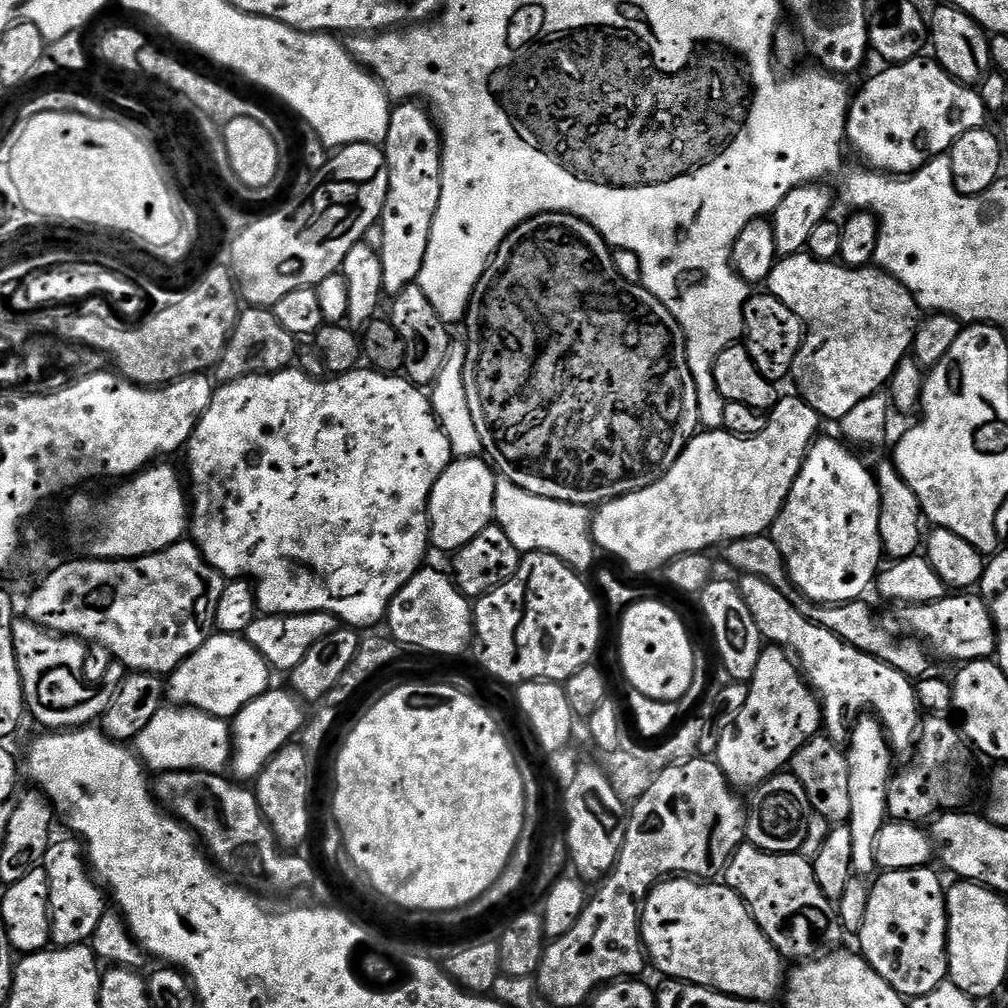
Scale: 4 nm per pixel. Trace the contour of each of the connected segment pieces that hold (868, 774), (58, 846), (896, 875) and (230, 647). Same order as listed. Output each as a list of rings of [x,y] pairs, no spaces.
[[[865,714],[856,721],[852,728],[852,734],[848,738],[846,745],[846,755],[850,766],[850,818],[847,826],[850,830],[850,842],[853,844],[851,852],[854,853],[852,859],[852,875],[856,878],[872,878],[877,875],[876,867],[876,843],[878,842],[878,830],[889,819],[888,815],[888,784],[892,781],[894,767],[892,759],[894,753],[888,743],[888,735],[885,734],[880,719],[871,714]]]
[[[76,838],[67,839],[57,839],[48,847],[42,865],[48,879],[48,913],[52,919],[51,943],[57,949],[87,945],[106,910],[105,889],[94,879],[81,841]]]
[[[929,866],[877,875],[870,888],[866,918],[858,934],[859,951],[864,959],[897,994],[905,998],[930,994],[930,990],[948,980],[948,898],[946,884],[940,881],[934,869]]]
[[[217,633],[183,661],[168,678],[167,699],[176,706],[200,709],[212,716],[233,719],[242,706],[267,692],[271,682],[271,665],[248,640],[238,634]]]

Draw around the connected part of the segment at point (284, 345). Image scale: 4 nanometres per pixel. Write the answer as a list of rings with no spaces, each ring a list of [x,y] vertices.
[[[248,306],[237,315],[228,345],[216,363],[214,376],[220,384],[229,384],[243,376],[259,376],[262,372],[280,372],[297,359],[298,340],[278,322],[271,308]]]

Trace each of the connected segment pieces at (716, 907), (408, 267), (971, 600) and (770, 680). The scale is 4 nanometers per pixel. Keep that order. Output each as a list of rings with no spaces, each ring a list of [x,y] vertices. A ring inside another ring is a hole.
[[[665,878],[644,899],[640,910],[640,939],[644,941],[647,959],[661,972],[661,977],[683,980],[712,988],[740,1000],[767,1002],[781,995],[786,983],[785,957],[772,945],[758,926],[752,912],[739,894],[727,883],[701,882],[696,878]]]
[[[400,102],[392,109],[390,126],[384,139],[384,157],[388,163],[388,193],[378,221],[382,282],[389,297],[420,279],[434,214],[442,194],[440,150],[442,133],[433,113],[420,102]]]
[[[946,594],[938,602],[904,606],[899,611],[907,631],[948,660],[990,660],[996,655],[996,623],[979,594]]]
[[[764,646],[760,649],[758,666],[748,684],[748,697],[740,713],[736,715],[734,730],[722,732],[718,738],[715,762],[728,779],[728,783],[737,790],[755,790],[770,779],[783,773],[791,765],[796,751],[822,728],[822,709],[815,692],[808,686],[799,667],[790,659],[785,649]]]

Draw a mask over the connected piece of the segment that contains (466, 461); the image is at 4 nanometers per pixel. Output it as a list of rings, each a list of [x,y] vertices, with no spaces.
[[[475,456],[453,459],[438,482],[434,482],[434,490],[428,499],[428,538],[435,551],[437,548],[440,552],[454,554],[493,523],[497,479],[497,473],[487,459]]]

